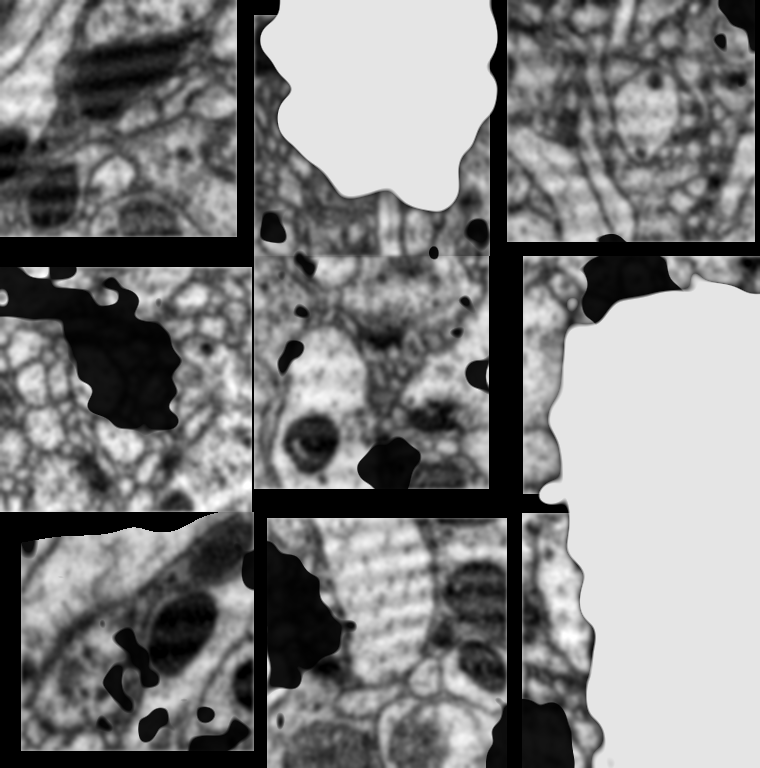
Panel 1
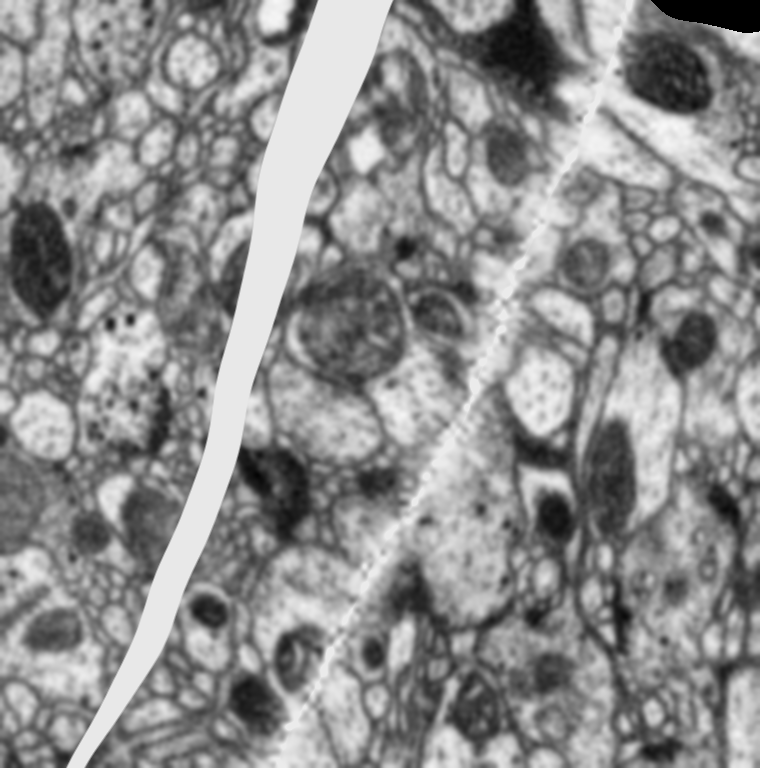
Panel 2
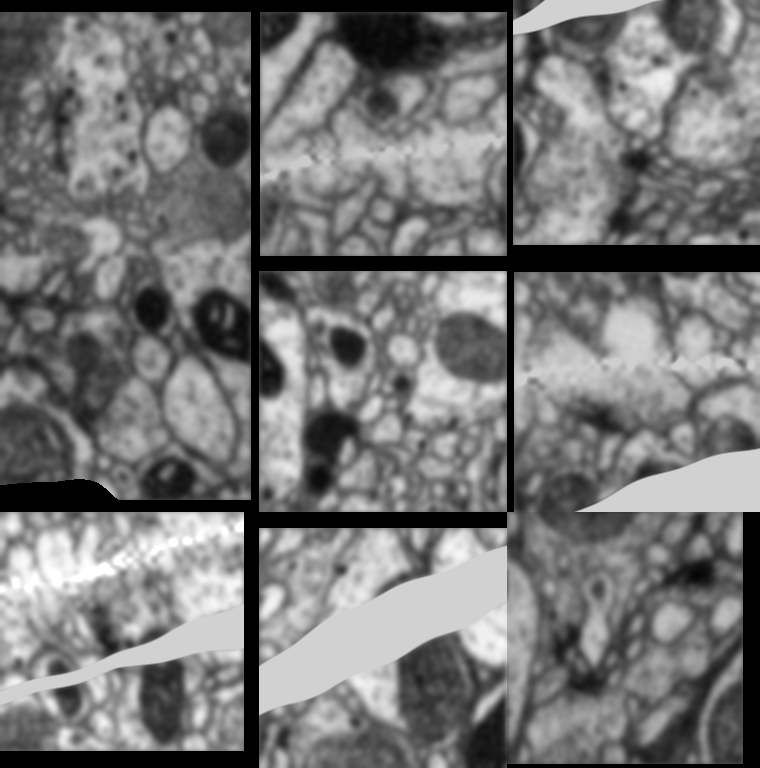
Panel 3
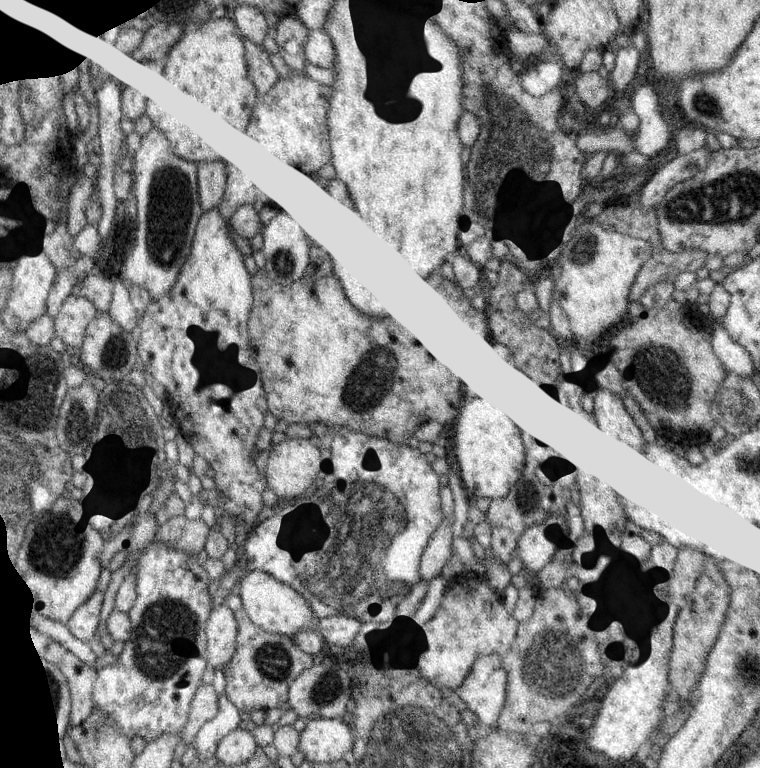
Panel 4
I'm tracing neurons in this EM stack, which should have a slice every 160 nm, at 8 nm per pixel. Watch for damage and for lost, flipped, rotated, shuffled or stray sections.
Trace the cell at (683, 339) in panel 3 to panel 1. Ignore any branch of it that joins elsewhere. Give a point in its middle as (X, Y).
(31, 379)

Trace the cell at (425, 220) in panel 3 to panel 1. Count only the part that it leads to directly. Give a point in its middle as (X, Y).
(333, 262)

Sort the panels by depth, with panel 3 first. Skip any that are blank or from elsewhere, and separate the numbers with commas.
3, 2, 4, 1

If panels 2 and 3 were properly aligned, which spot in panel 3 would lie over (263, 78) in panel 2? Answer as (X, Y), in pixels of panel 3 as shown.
(706, 293)

